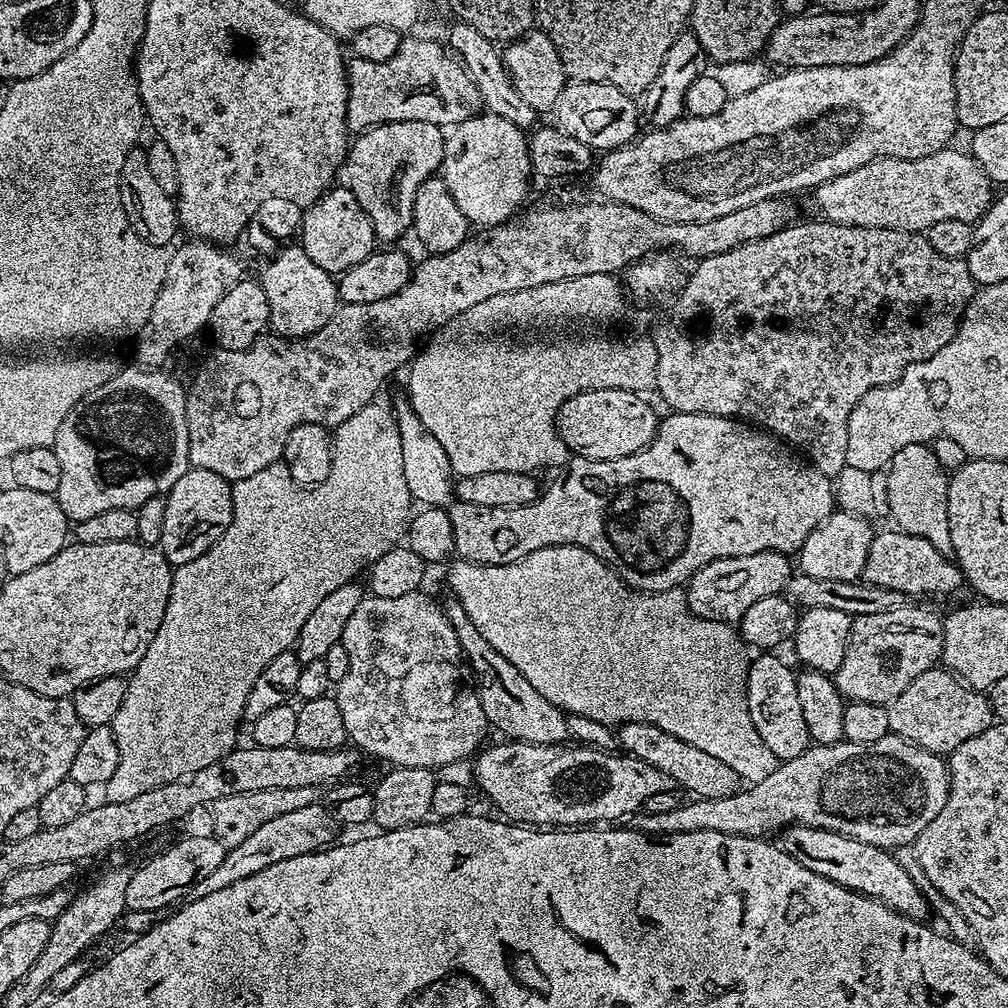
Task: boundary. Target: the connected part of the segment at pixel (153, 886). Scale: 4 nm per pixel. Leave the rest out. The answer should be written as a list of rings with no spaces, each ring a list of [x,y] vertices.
[[[211,834],[188,836],[170,845],[165,852],[150,857],[141,868],[133,867],[126,882],[127,911],[159,913],[160,908],[171,909],[187,897],[188,891],[199,880],[206,878],[206,874],[211,874],[220,865],[225,851],[225,844]]]

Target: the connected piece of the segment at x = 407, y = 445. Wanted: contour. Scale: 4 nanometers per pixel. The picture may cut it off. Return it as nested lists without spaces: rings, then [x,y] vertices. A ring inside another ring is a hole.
[[[400,394],[396,404],[394,403],[394,431],[396,438],[402,442],[402,474],[406,474],[406,486],[410,490],[413,501],[425,508],[448,508],[454,500],[452,463],[442,446],[442,442],[438,442],[438,438],[434,438],[434,434],[430,434],[430,430],[426,430],[422,418],[418,418],[411,400],[404,394]]]

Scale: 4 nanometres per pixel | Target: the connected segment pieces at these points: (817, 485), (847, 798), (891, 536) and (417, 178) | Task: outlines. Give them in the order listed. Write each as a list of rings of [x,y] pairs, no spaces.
[[[673,411],[659,421],[656,437],[641,452],[630,454],[617,460],[591,460],[585,456],[573,455],[563,469],[564,477],[545,487],[540,497],[526,506],[503,508],[502,506],[470,506],[470,502],[456,502],[448,508],[450,526],[454,526],[455,555],[462,560],[473,560],[475,564],[513,564],[534,550],[542,550],[555,544],[577,544],[579,548],[590,550],[620,575],[625,584],[637,592],[665,592],[671,588],[687,585],[693,574],[712,560],[742,554],[759,552],[795,553],[815,528],[834,511],[834,484],[826,474],[822,474],[807,459],[801,458],[791,447],[785,446],[777,437],[749,426],[731,416],[707,416]]]
[[[887,735],[878,742],[869,744],[812,744],[798,758],[790,758],[777,763],[774,774],[762,778],[762,782],[745,787],[726,798],[689,799],[689,804],[661,813],[646,811],[631,812],[625,816],[623,827],[631,832],[642,832],[646,836],[669,836],[686,834],[694,830],[718,830],[718,834],[735,836],[756,836],[768,838],[793,824],[805,824],[811,828],[821,828],[889,850],[897,850],[903,844],[915,845],[918,834],[938,818],[950,787],[948,765],[943,755],[914,746],[901,736]]]
[[[899,530],[877,531],[868,551],[863,579],[880,588],[904,593],[905,597],[932,596],[935,592],[952,592],[962,584],[962,573],[951,559],[935,548],[931,539],[911,536]]]
[[[386,122],[364,129],[348,145],[348,156],[338,176],[343,187],[358,198],[376,231],[377,241],[409,235],[418,186],[441,167],[446,132],[434,122]]]

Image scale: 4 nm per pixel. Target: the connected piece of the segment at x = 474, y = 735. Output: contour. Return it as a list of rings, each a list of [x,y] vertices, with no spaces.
[[[423,591],[402,594],[402,598],[378,598],[368,594],[362,602],[358,602],[358,610],[350,614],[350,622],[346,622],[346,630],[340,639],[340,643],[346,646],[346,654],[350,654],[350,670],[346,670],[346,678],[342,678],[335,685],[334,698],[338,702],[338,710],[342,710],[342,722],[346,722],[349,741],[359,748],[361,753],[368,755],[369,752],[370,755],[385,760],[388,766],[439,770],[447,764],[467,761],[485,743],[484,735],[490,732],[490,725],[486,714],[482,714],[482,702],[478,698],[476,682],[472,678],[472,666],[464,658],[458,634],[454,634],[454,626],[450,626],[443,607],[424,595]]]

